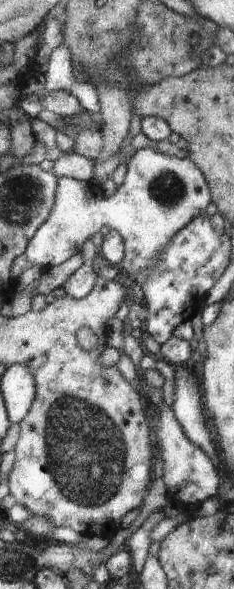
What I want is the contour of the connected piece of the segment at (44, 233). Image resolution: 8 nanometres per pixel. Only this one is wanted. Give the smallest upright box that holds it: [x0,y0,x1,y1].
[27,147,213,279]

